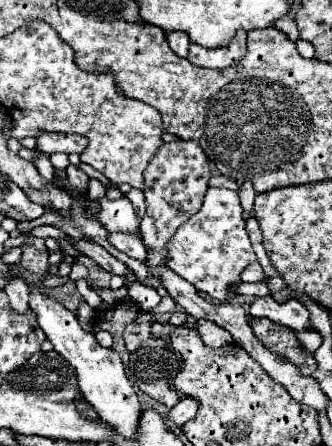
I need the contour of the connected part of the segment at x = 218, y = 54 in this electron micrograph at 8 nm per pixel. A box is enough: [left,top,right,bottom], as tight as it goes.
[188,33,246,69]

